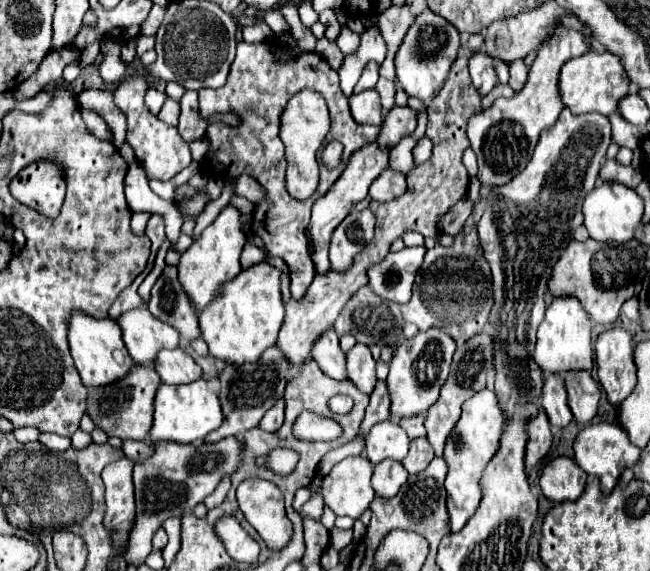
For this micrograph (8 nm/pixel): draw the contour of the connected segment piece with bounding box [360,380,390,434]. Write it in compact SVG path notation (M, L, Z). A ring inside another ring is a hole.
M378 380L374 392L370 394L370 404L364 416L364 422L360 426L362 434L368 434L370 428L378 422L384 422L390 418L390 396L388 396L388 388L384 380Z

